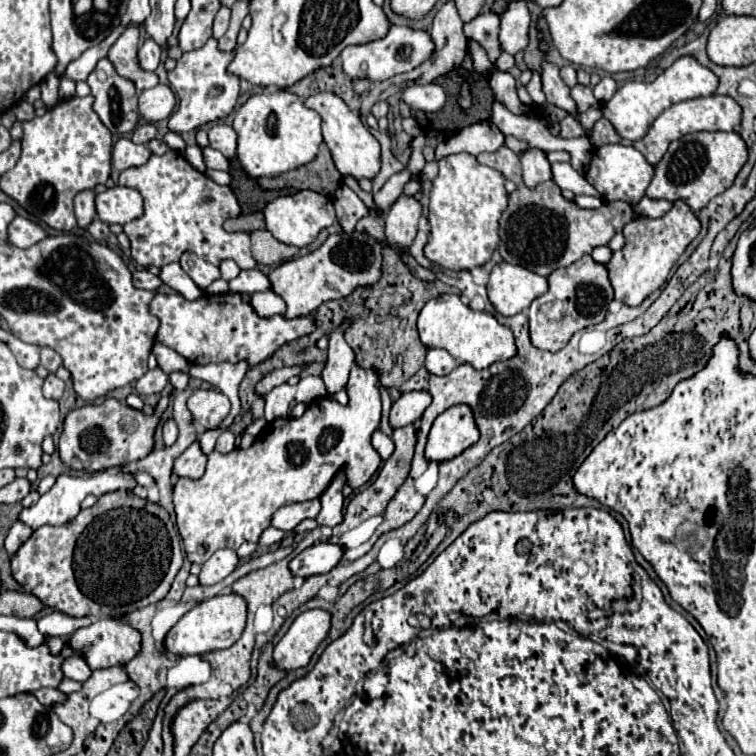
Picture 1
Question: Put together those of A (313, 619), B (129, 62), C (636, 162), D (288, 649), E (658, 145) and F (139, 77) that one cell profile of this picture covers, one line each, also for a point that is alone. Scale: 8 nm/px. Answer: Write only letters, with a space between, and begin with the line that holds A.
A D
B F
C
E

